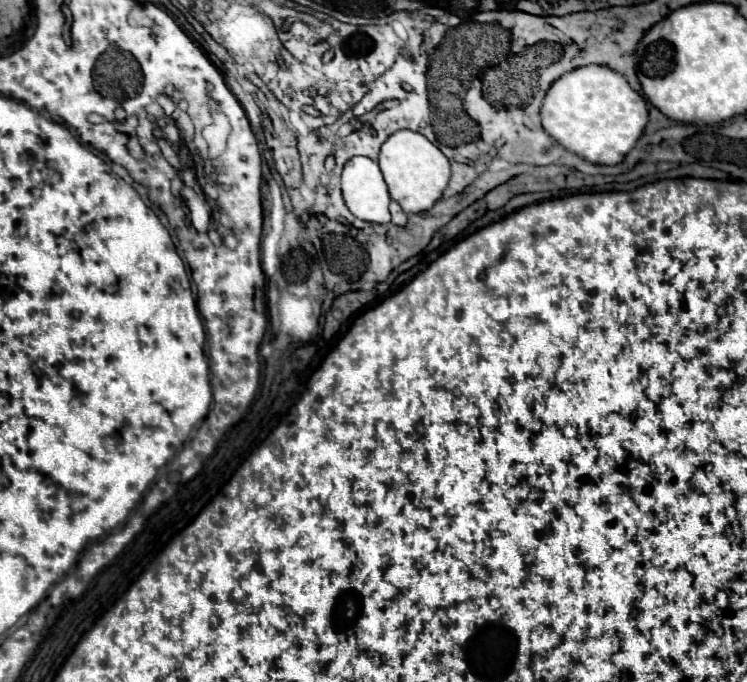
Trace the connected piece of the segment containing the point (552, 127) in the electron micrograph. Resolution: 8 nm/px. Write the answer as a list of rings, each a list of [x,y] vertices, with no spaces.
[[[582,66],[558,78],[542,104],[544,130],[566,150],[592,164],[620,164],[646,126],[646,102],[618,72],[606,66]]]

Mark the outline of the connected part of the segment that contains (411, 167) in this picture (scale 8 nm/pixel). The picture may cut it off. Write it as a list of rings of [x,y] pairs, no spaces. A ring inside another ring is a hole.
[[[412,130],[394,132],[380,148],[380,170],[388,184],[392,200],[396,200],[406,214],[420,214],[440,200],[450,180],[450,162],[426,136]]]

